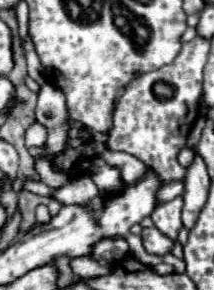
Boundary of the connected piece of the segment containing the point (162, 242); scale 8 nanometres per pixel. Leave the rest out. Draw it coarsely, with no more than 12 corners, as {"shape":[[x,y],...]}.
{"shape":[[156,226],[142,228],[140,234],[148,254],[164,256],[174,242]]}

